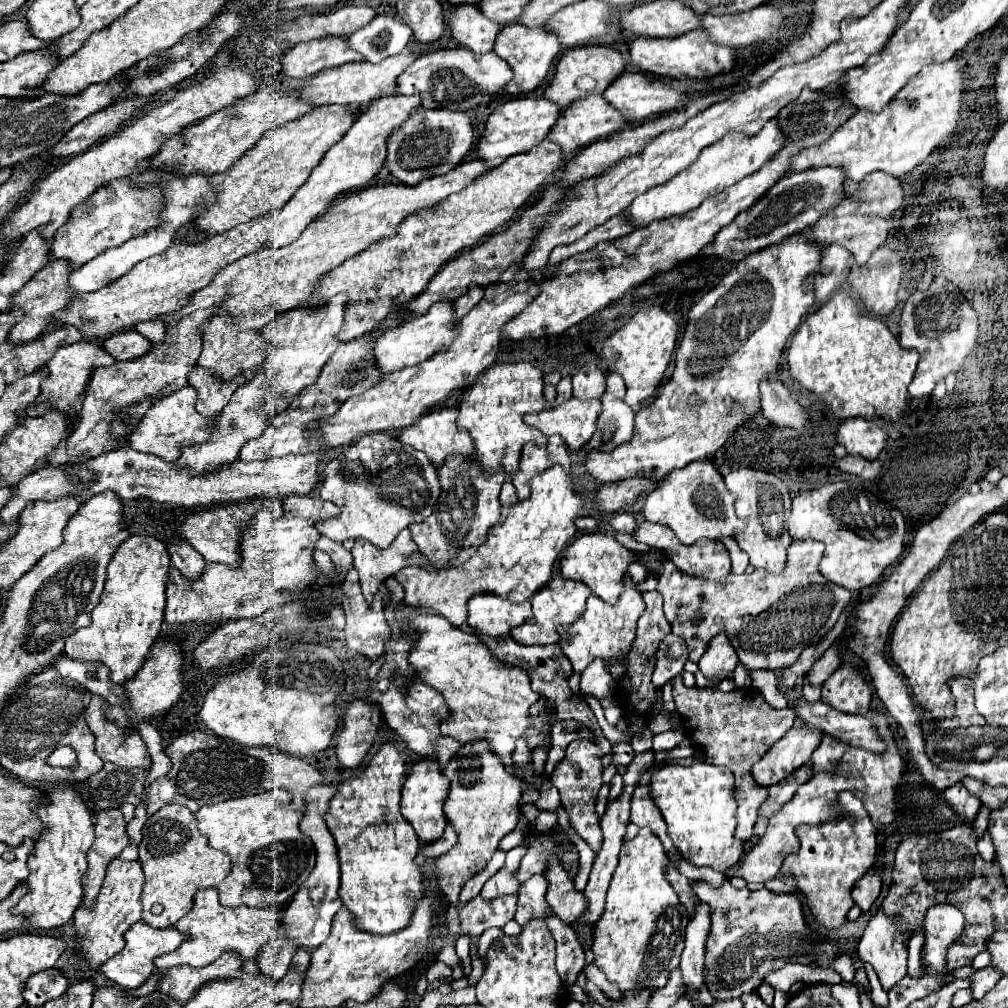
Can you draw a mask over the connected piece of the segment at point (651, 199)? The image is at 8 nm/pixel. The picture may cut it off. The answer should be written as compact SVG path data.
M776 119L768 121L762 127L762 131L752 137L744 137L744 133L728 133L728 137L722 137L720 141L716 141L716 145L708 145L708 149L702 149L698 161L694 161L688 169L680 171L670 181L656 185L650 191L638 195L632 201L632 205L626 209L626 217L634 223L634 227L644 227L656 219L684 215L696 209L706 197L714 197L716 193L722 193L726 187L740 181L742 177L756 173L784 145L786 145L786 137Z

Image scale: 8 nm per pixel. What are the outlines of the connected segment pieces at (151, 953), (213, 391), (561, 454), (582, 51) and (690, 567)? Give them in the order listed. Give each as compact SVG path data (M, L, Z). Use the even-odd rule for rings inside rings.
M136 921L128 931L126 931L126 947L112 959L108 959L100 969L102 973L112 979L116 985L122 989L136 989L140 987L154 971L154 959L178 949L184 941L188 939L186 933L178 931L176 927L166 927L166 929L154 929L146 925L144 921Z
M196 365L194 371L190 373L188 383L192 387L196 387L196 391L198 391L196 411L202 413L202 417L216 417L228 405L232 393L240 385L244 385L246 381L242 377L236 377L232 383L224 383L224 381L218 381L216 377L208 375L206 369L202 369L202 367Z
M551 435L548 443L543 446L536 447L534 443L524 445L520 457L520 469L512 475L512 483L516 487L516 495L520 501L530 497L528 481L538 473L542 473L544 469L550 469L552 465L560 465L570 473L570 457L560 435Z
M580 45L574 49L568 49L554 71L554 77L550 81L550 85L544 91L544 97L548 97L548 101L556 101L556 105L570 105L576 99L582 99L591 94L603 94L604 89L624 71L624 59L618 51L614 51L612 47L604 47L604 45Z
M644 521L638 529L636 529L636 541L640 543L648 543L652 549L660 549L668 555L668 559L686 575L694 575L694 577L702 577L702 579L710 579L710 581L718 581L722 577L726 577L730 573L730 555L726 551L726 547L722 545L722 541L710 541L710 539L702 539L694 545L684 545L678 541L678 537L660 523L650 523Z

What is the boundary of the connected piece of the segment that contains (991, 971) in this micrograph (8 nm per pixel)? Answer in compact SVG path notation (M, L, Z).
M984 967L980 971L976 971L974 975L970 975L970 991L972 991L972 999L978 1001L980 997L984 997L1002 977L1002 973L994 967Z

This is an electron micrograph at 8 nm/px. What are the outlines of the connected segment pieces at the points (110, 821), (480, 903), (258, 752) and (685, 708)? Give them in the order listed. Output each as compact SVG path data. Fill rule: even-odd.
M120 809L98 811L94 833L96 833L96 839L86 853L88 871L82 877L84 907L94 905L96 895L100 893L100 885L104 881L108 863L112 859L116 859L122 853L122 849L128 845L126 821L124 821Z
M477 895L462 905L458 901L460 913L460 931L454 935L454 941L460 935L470 937L470 943L478 943L480 935L490 927L504 927L516 913L516 895L500 895L490 901Z
M202 731L180 735L172 743L172 769L166 777L154 781L148 789L148 813L156 813L168 803L178 803L196 813L202 805L228 801L234 797L284 789L292 793L294 805L304 813L304 793L312 785L326 785L322 773L308 761L286 755L272 747L246 747Z
M676 675L672 681L672 695L676 703L676 713L682 719L682 727L686 731L686 737L690 737L692 745L706 755L708 765L724 765L730 767L736 781L734 781L734 797L738 803L738 825L734 831L734 837L738 841L750 843L754 835L754 825L758 817L758 807L768 797L768 789L756 785L756 781L750 775L752 765L762 759L768 749L792 729L792 723L796 719L796 713L792 713L792 707L786 709L772 709L762 693L754 687L734 689L730 693L724 693L720 689L700 689L692 687L688 689L682 683L682 675Z

